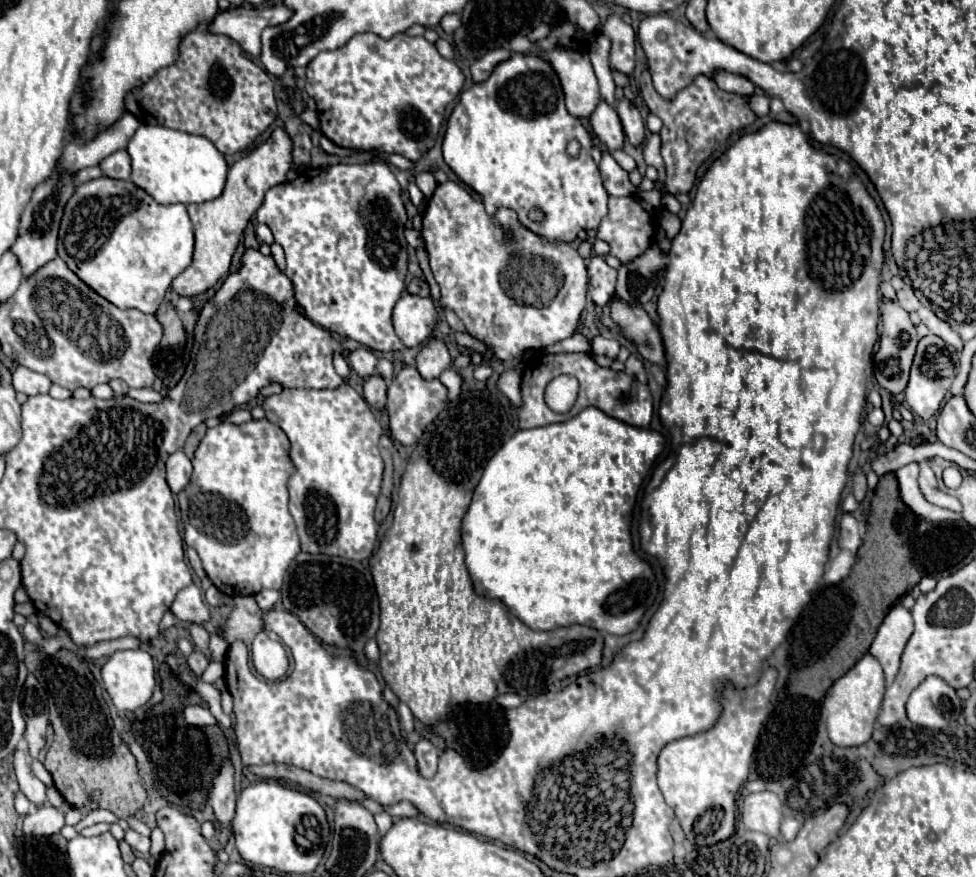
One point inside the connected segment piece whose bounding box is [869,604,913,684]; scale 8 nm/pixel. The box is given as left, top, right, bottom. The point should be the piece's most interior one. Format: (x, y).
(892, 636)

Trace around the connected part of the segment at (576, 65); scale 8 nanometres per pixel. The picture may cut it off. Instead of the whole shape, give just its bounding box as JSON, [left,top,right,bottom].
[545,50,601,118]

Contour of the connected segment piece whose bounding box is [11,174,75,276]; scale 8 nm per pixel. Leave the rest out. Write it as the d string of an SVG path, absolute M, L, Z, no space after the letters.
M65 174L63 178L51 176L43 184L39 184L33 190L33 196L29 204L25 206L19 222L19 236L15 244L11 246L11 252L17 256L23 276L31 276L37 272L37 268L45 266L49 260L57 258L57 232L59 232L59 220L63 216L63 208L71 194L75 192L75 186L71 182L71 174Z

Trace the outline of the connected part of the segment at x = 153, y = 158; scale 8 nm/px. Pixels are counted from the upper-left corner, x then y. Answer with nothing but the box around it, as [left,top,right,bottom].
[127,124,227,204]

